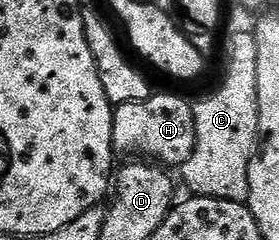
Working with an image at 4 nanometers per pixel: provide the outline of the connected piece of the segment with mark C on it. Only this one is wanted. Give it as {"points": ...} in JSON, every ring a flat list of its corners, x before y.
{"points":[[252,31,233,32,225,40,225,81,210,96,192,101,195,114,195,150,191,158,182,164,179,175,185,179,188,190,195,196,223,198,224,200,249,199,249,163,259,148,259,102,257,101,257,71,259,70,259,50,257,38]]}

